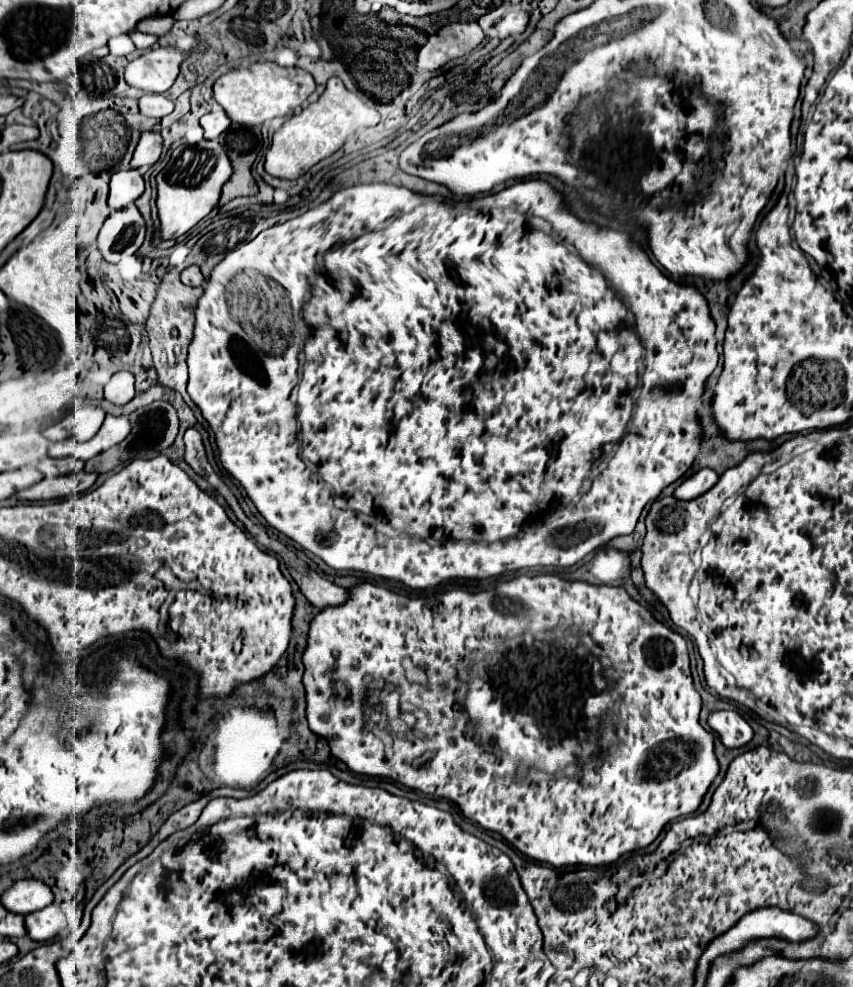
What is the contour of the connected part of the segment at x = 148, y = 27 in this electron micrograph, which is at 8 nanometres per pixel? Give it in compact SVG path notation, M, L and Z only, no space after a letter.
M155 16L155 18L145 18L137 24L135 30L139 32L151 32L155 36L163 36L169 32L169 28L173 26L173 18L171 16Z

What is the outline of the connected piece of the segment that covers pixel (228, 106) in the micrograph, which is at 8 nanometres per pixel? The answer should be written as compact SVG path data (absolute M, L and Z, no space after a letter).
M257 62L247 68L235 68L219 76L213 84L213 98L223 106L231 122L243 126L261 126L277 116L291 116L315 90L313 76L301 68L283 68L275 62Z

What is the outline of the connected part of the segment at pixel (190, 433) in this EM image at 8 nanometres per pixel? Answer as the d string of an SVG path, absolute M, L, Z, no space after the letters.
M189 428L185 432L185 462L203 478L207 478L209 472L215 472L213 466L207 462L201 434L195 428Z

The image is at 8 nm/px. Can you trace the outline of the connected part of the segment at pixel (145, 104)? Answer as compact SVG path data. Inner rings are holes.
M145 94L139 98L139 110L147 118L163 118L173 112L173 102L163 94Z

